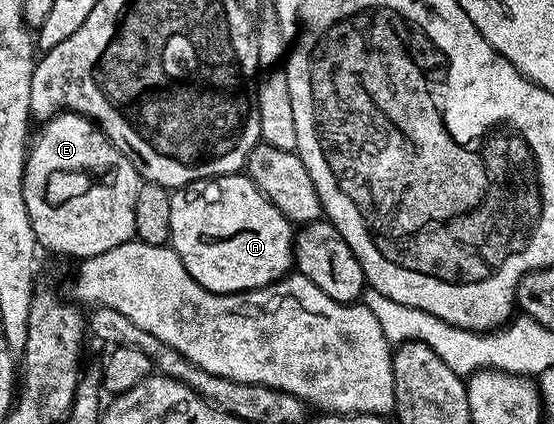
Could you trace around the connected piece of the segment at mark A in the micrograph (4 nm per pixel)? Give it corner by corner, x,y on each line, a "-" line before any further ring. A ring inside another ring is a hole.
246,173
223,174
219,178
202,178
174,191
169,208
171,249
177,252
181,264
205,288
214,294
236,294
242,290
260,290
271,282
278,282
292,269
295,236
293,223
282,214

